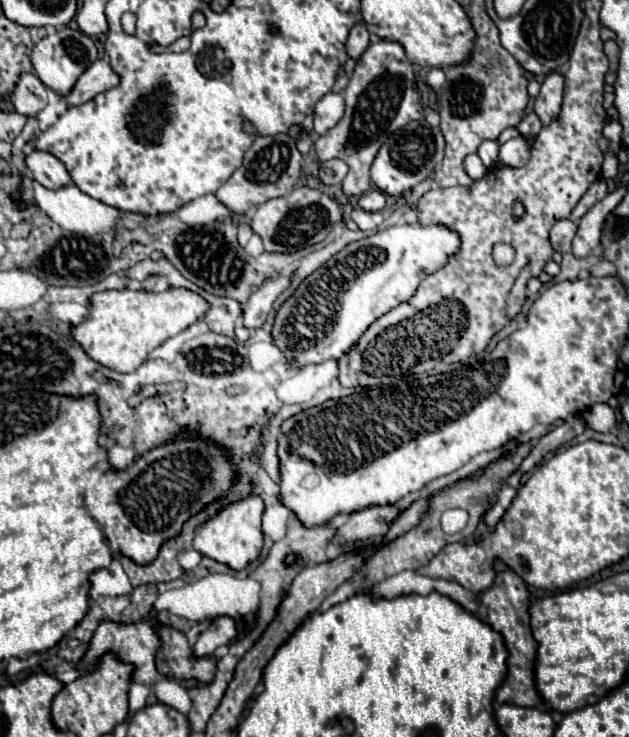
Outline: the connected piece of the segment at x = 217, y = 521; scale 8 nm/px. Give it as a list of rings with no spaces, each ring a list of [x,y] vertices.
[[[248,494],[246,498],[220,508],[210,520],[196,528],[194,548],[208,558],[228,564],[234,570],[246,568],[248,562],[256,560],[262,550],[262,510],[264,502],[258,494]]]

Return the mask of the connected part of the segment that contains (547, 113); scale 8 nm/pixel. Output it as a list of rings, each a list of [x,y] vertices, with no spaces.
[[[550,72],[540,88],[538,98],[534,100],[534,112],[540,116],[542,124],[550,124],[560,114],[564,94],[564,76],[560,72]]]

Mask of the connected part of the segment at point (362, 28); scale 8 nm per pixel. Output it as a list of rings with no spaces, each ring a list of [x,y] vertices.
[[[356,24],[352,30],[350,30],[350,36],[348,36],[348,42],[346,42],[346,50],[348,50],[348,56],[358,60],[364,50],[368,48],[368,30],[366,30],[366,24]]]

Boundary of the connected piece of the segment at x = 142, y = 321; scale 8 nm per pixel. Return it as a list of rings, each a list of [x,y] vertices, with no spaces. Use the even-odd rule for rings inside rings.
[[[168,288],[160,294],[132,292],[132,290],[106,290],[90,296],[88,314],[84,322],[72,326],[72,340],[100,366],[116,372],[134,372],[148,354],[164,340],[180,334],[184,328],[202,318],[208,302],[186,288]]]

